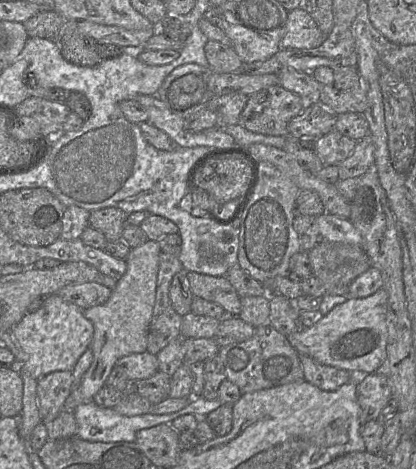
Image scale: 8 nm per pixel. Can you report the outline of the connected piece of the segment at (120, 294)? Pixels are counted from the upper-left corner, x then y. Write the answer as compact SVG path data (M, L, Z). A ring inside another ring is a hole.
M147 240L132 248L127 255L126 272L117 281L110 298L103 304L83 310L84 316L94 327L91 349L93 361L82 377L77 389L73 388L68 399L68 408L91 401L106 385L106 381L117 361L127 355L147 351L147 336L156 298L157 274L160 246L158 241Z

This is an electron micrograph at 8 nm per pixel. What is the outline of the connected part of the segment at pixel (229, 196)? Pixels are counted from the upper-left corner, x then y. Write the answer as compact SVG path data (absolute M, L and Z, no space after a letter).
M238 153L223 154L207 160L196 172L195 183L206 190L211 202L237 200L253 175L253 165Z

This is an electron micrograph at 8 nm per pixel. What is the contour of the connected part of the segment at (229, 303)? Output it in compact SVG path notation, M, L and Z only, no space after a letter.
M187 272L186 275L195 297L220 305L226 314L239 316L241 298L225 275L216 277L197 272Z

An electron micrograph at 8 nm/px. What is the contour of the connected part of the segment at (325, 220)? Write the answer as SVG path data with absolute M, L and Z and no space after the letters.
M324 212L316 222L322 241L362 246L362 236L349 219Z

